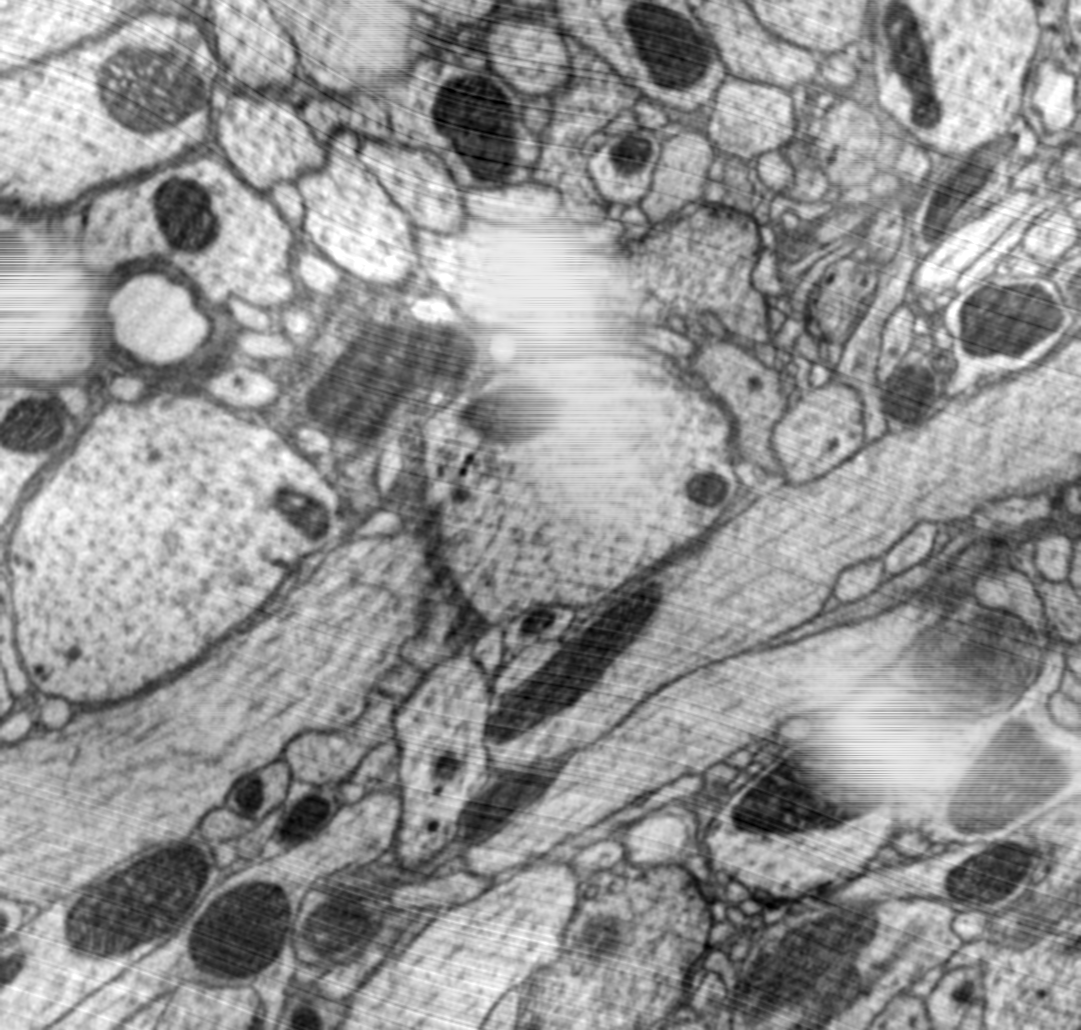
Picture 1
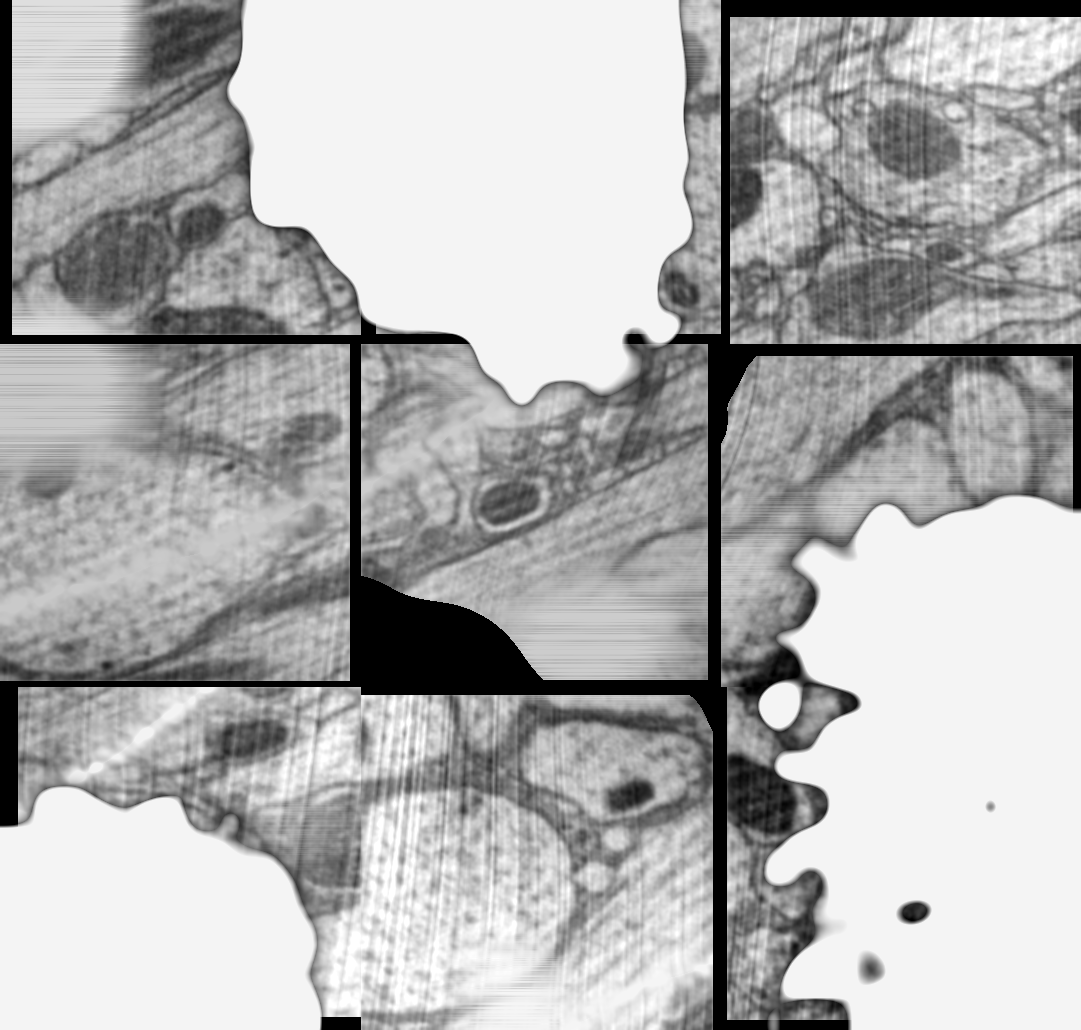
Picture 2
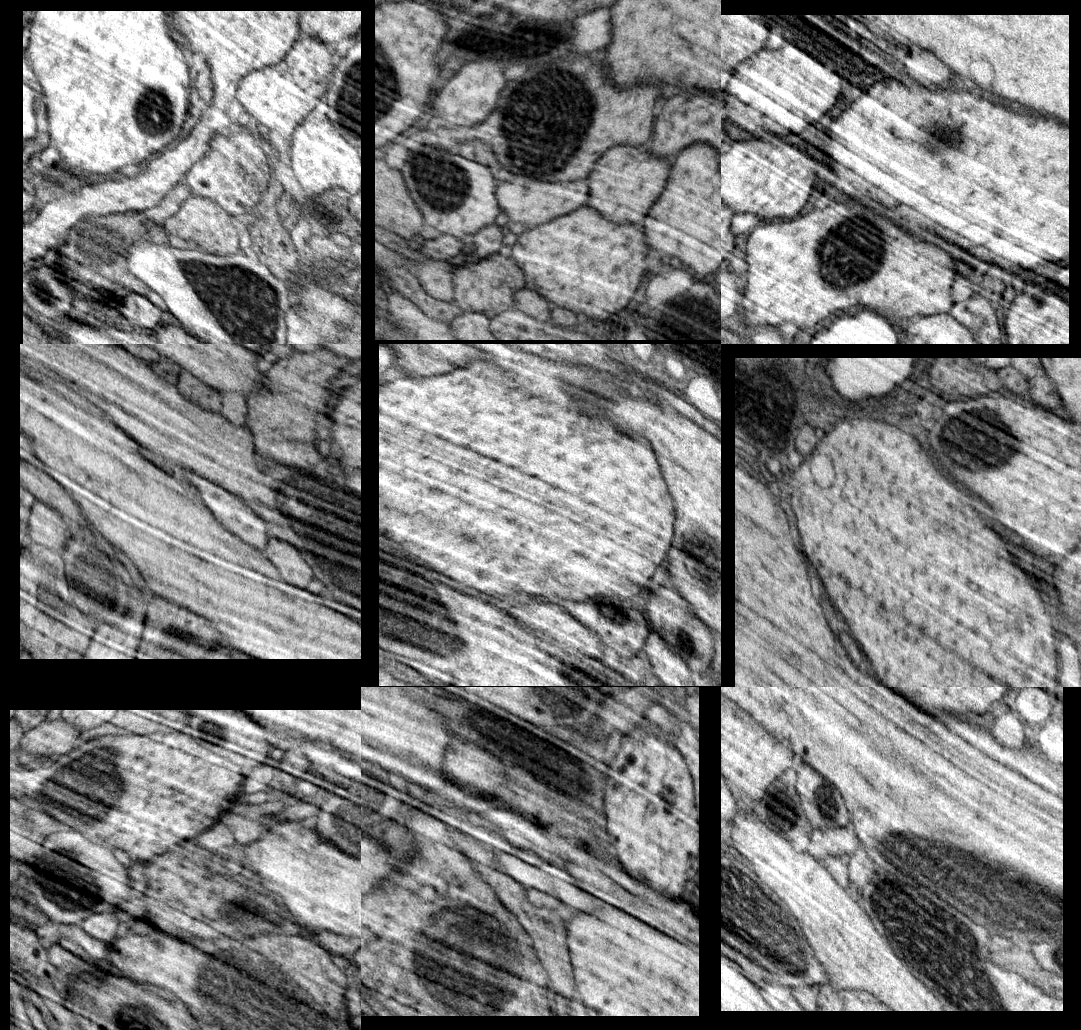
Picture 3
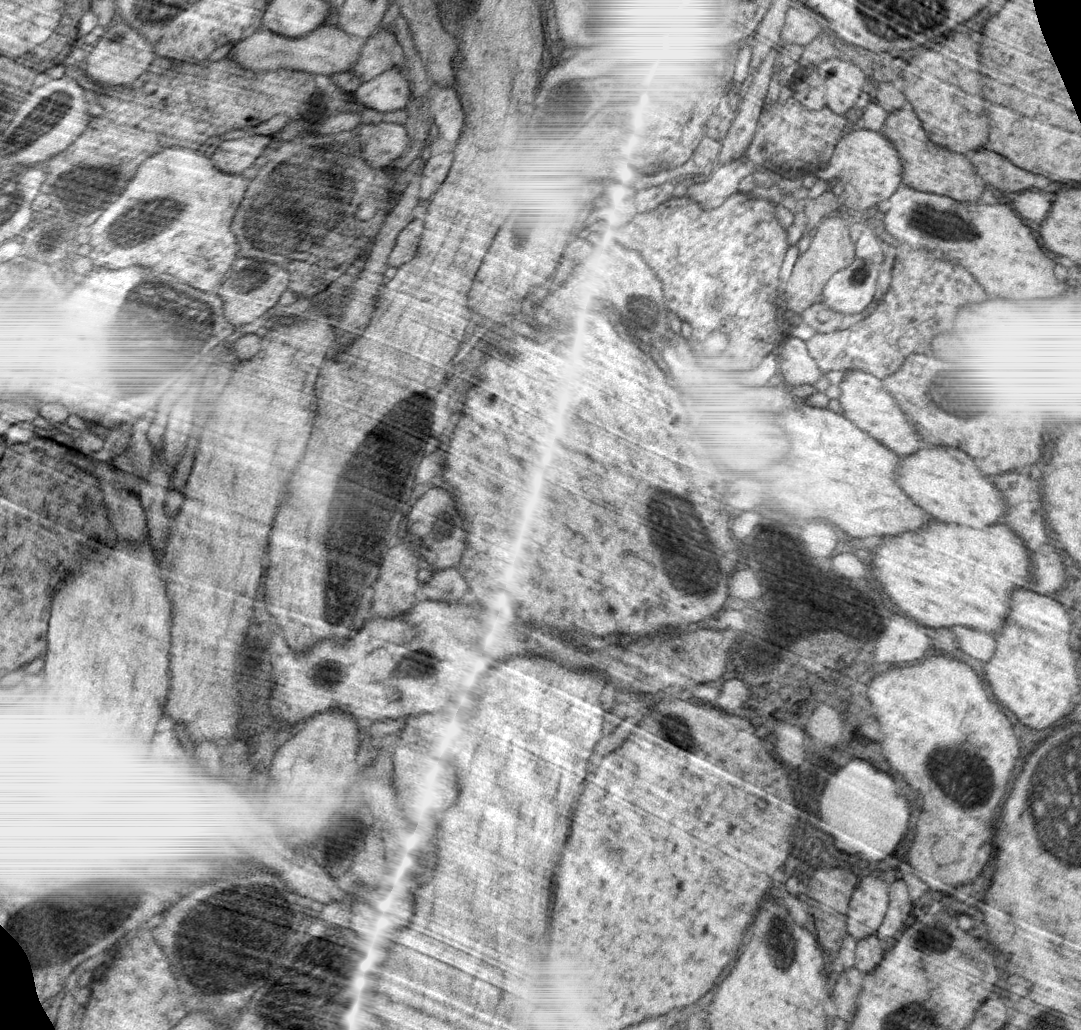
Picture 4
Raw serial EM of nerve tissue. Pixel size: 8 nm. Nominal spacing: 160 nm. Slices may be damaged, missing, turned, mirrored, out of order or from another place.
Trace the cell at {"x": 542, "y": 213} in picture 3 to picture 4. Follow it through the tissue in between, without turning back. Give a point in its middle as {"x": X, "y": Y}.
{"x": 867, "y": 405}

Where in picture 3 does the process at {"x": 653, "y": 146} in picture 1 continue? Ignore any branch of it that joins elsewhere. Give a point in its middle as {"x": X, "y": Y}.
{"x": 454, "y": 195}

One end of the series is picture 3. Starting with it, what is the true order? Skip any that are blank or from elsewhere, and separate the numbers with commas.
3, 2, 1, 4

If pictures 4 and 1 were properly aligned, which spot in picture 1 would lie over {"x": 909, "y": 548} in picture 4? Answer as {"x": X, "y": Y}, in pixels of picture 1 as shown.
{"x": 374, "y": 222}

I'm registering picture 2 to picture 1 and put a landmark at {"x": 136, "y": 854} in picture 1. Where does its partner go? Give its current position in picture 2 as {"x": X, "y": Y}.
{"x": 684, "y": 1002}

